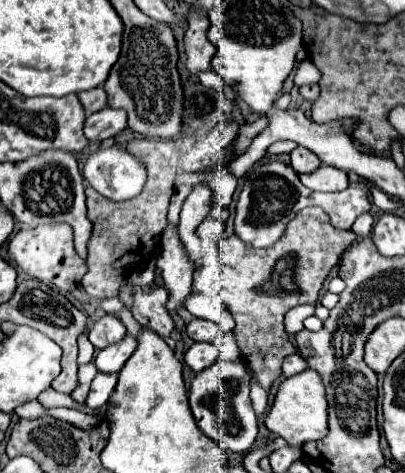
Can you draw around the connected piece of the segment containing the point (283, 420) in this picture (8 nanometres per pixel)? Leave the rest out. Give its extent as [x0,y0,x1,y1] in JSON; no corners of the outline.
[265,370,327,448]

